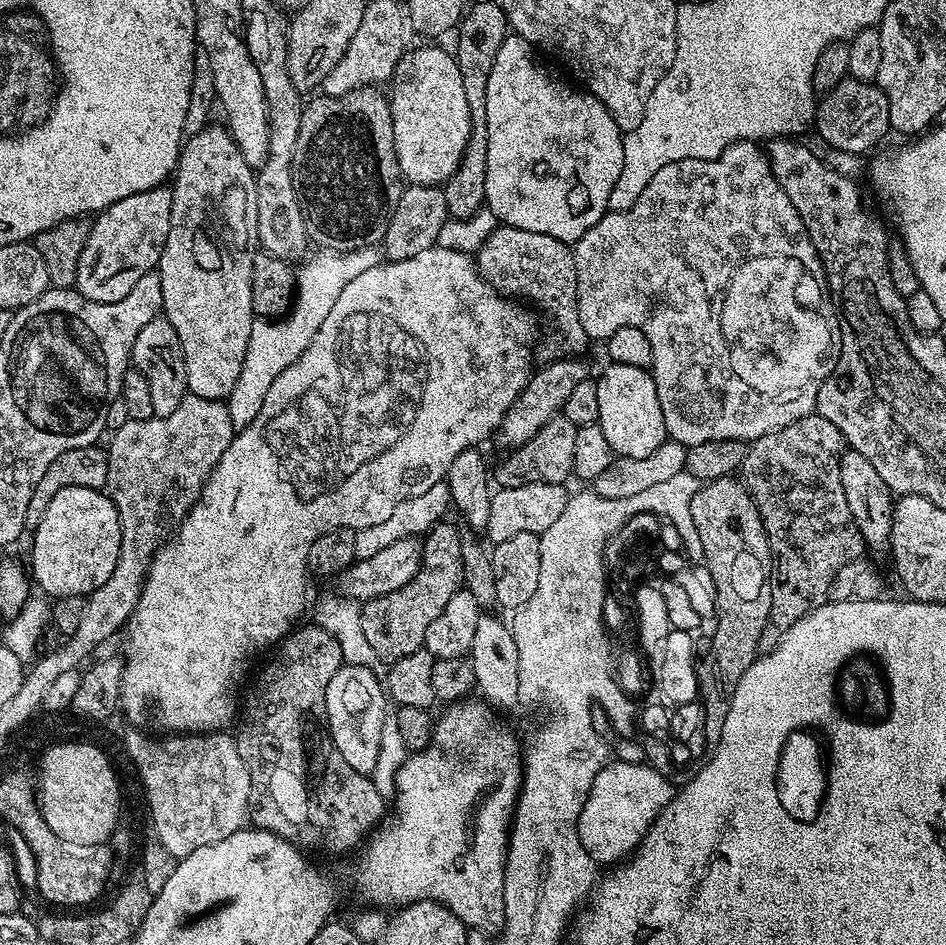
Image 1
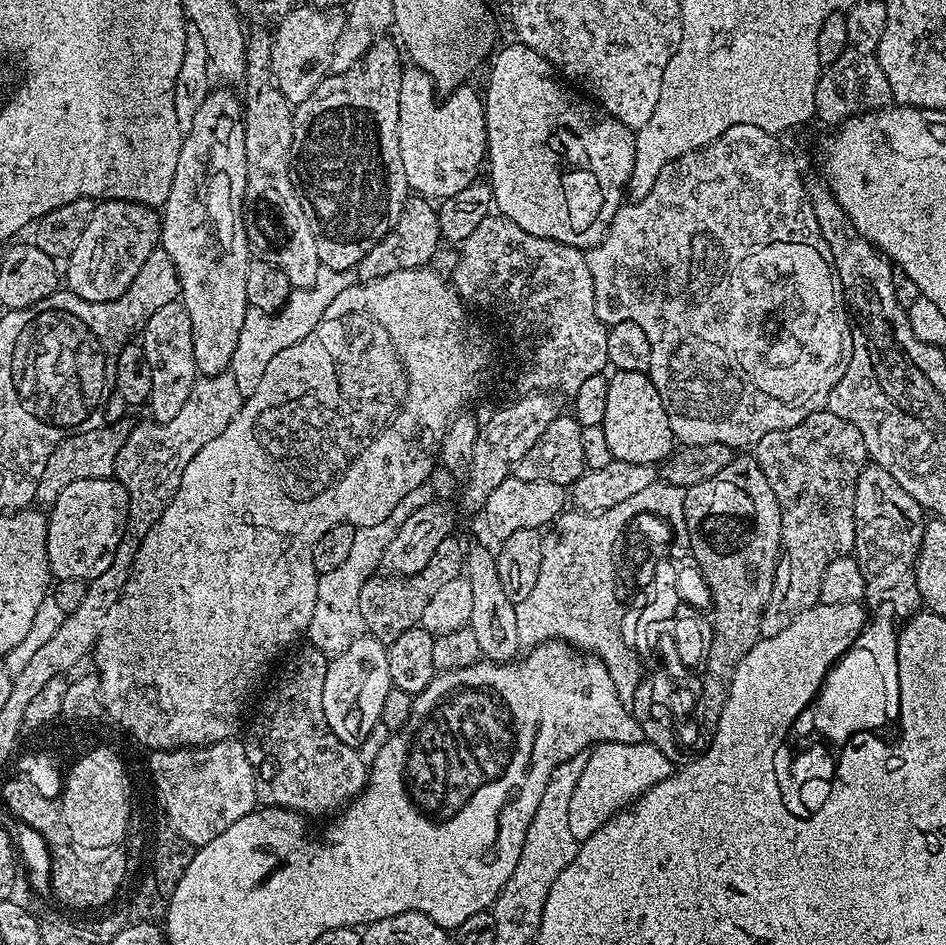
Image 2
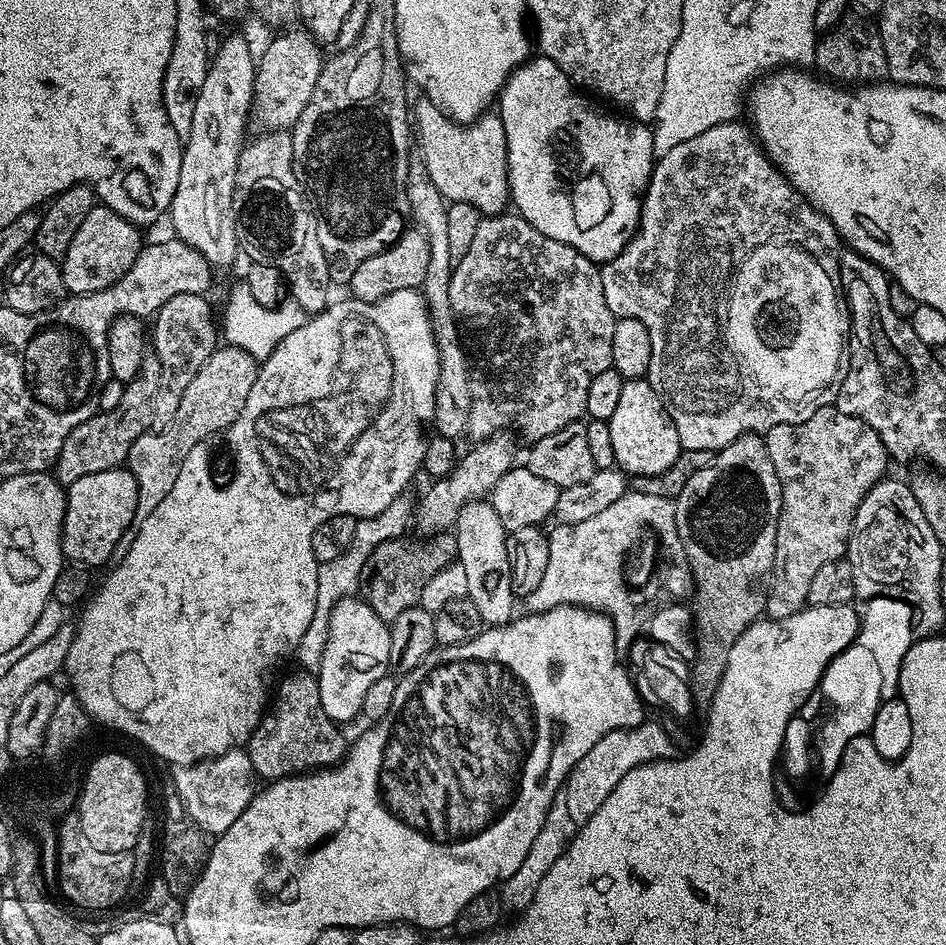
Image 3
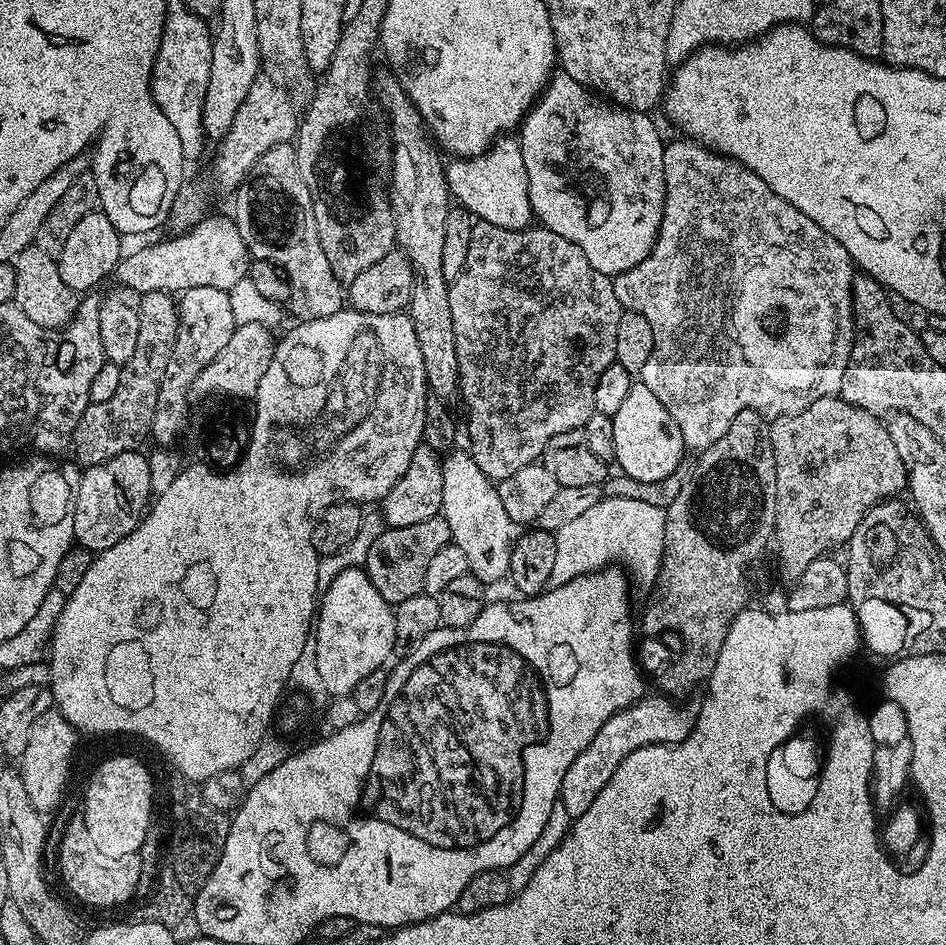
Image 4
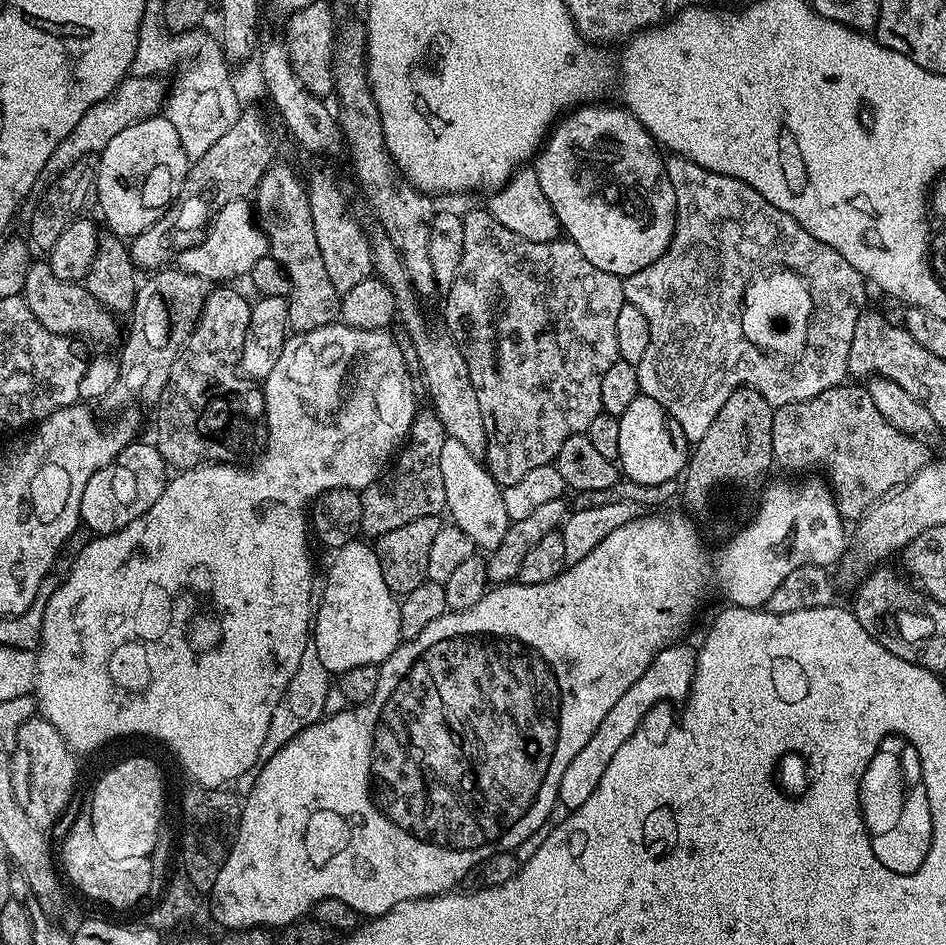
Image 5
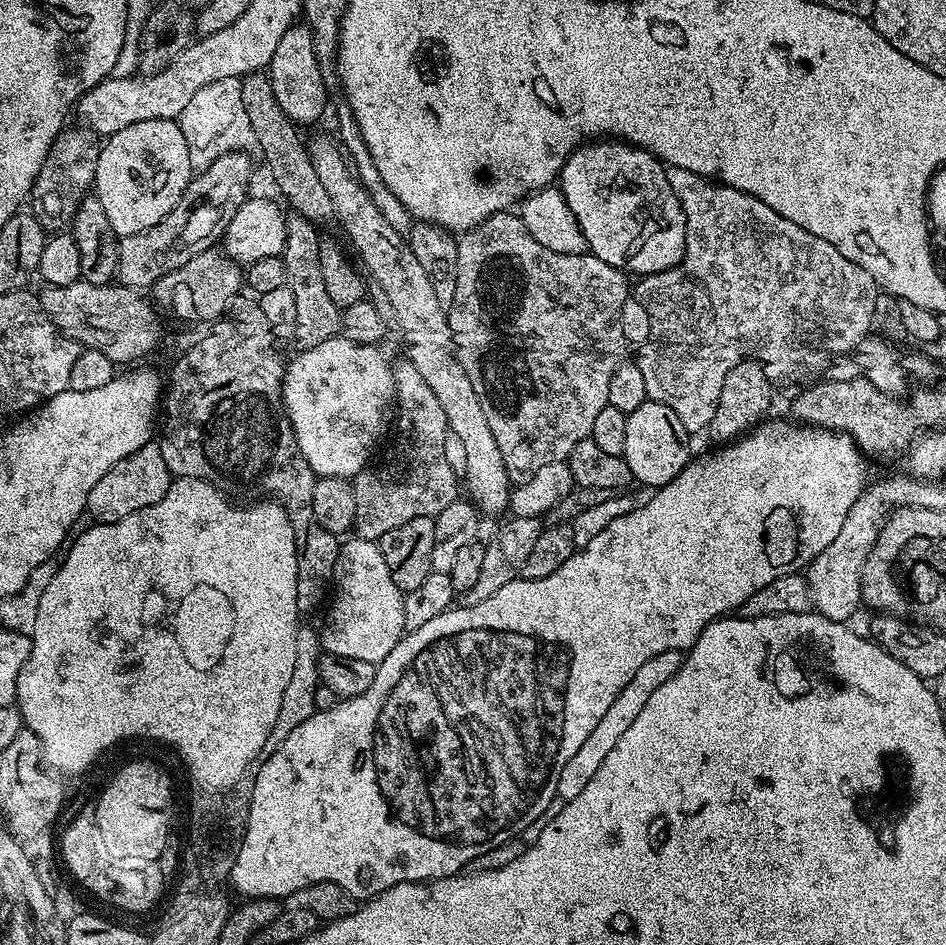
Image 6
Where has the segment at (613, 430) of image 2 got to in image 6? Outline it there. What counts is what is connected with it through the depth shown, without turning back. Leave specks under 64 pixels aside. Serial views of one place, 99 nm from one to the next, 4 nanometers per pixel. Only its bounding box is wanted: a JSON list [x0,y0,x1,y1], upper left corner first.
[624,400,690,490]

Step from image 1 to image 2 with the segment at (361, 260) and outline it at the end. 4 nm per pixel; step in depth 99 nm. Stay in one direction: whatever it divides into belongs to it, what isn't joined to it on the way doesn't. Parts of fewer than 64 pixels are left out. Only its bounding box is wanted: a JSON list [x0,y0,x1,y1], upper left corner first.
[230,271,354,394]

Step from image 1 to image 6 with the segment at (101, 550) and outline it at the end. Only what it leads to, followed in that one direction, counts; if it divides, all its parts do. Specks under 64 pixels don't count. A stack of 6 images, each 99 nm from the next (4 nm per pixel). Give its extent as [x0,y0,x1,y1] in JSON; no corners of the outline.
[86,443,173,523]

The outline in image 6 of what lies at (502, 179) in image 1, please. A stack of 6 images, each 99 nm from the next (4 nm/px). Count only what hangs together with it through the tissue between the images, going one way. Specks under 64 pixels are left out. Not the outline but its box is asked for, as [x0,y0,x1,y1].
[558,138,686,277]

